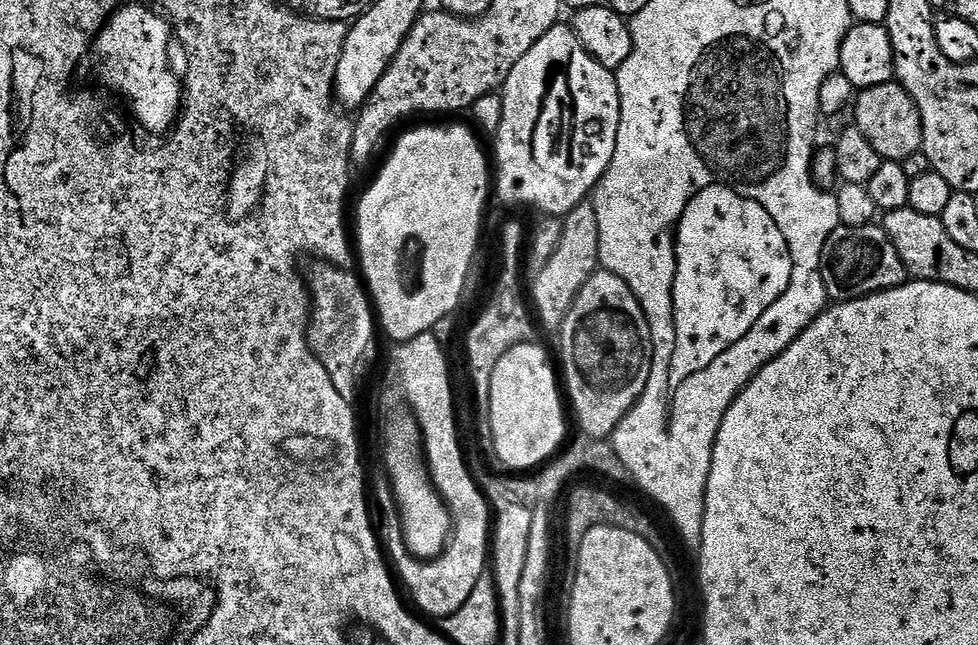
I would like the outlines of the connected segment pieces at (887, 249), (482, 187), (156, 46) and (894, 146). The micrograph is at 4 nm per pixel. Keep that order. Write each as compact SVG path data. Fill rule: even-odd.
M880 226L835 228L824 244L820 273L824 288L836 302L860 300L864 296L873 296L875 292L899 288L906 280L902 258L898 258L894 242L890 242L890 238Z
M448 124L445 128L416 128L413 132L408 132L404 137L401 138L400 141L397 142L396 145L392 148L392 153L388 156L388 161L384 164L384 169L381 170L380 173L376 176L376 181L373 182L372 185L369 186L368 189L365 190L364 193L360 196L360 201L356 204L356 228L354 224L354 232L360 235L360 248L358 244L358 264L360 260L360 264L364 267L364 274L362 273L363 279L366 281L367 291L370 293L371 299L374 301L375 311L378 313L378 324L381 329L383 327L386 331L388 331L389 341L392 342L403 342L408 341L410 339L414 339L416 335L420 335L423 332L433 331L437 326L436 323L439 320L444 320L448 315L451 314L452 311L455 310L456 307L460 304L460 299L464 296L464 283L468 280L468 271L472 268L472 259L476 256L476 247L480 244L480 227L484 224L484 207L488 204L488 192L490 196L490 156L484 153L484 148L480 145L480 140L475 136L474 133L471 132L468 128L463 128L460 124Z
M128 2L113 12L94 37L94 56L96 52L100 59L105 86L128 99L137 122L148 132L167 133L182 111L182 80L168 69L168 43L173 43L173 29L159 11L149 8Z
M899 82L865 88L855 97L856 108L855 127L870 138L870 146L878 150L884 160L899 160L903 162L910 154L921 151L924 146L922 138L922 118L914 98Z

